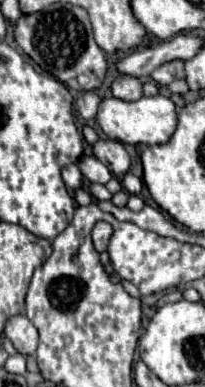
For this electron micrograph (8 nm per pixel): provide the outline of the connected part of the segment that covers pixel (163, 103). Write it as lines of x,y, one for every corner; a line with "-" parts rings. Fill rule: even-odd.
164,95
142,97
132,103
116,99
116,97
106,97
100,101
96,123
110,139
116,139
120,143
158,145
158,143
166,143
170,139
170,133
174,133
176,111
174,111
174,103

